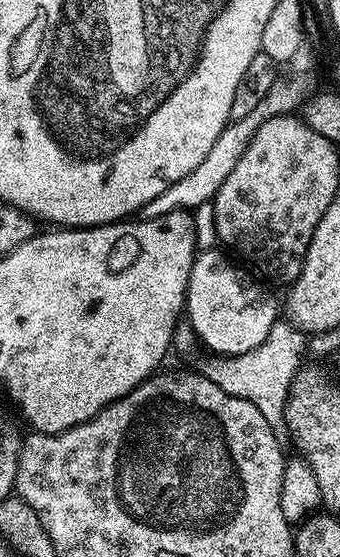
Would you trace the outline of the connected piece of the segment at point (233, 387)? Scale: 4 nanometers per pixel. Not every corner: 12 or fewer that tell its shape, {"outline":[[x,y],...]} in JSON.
{"outline":[[279,318],[263,344],[197,370],[288,433],[285,403],[308,339]]}

